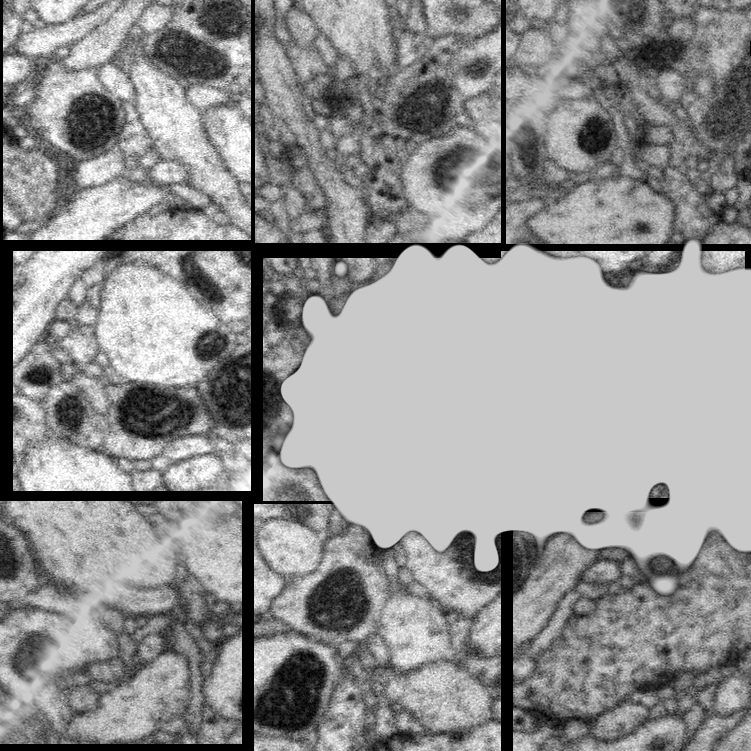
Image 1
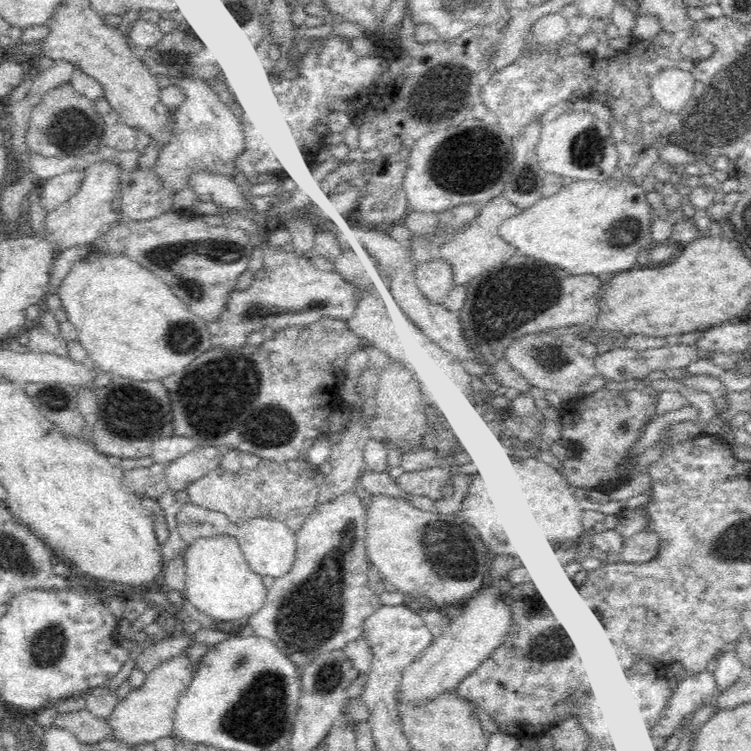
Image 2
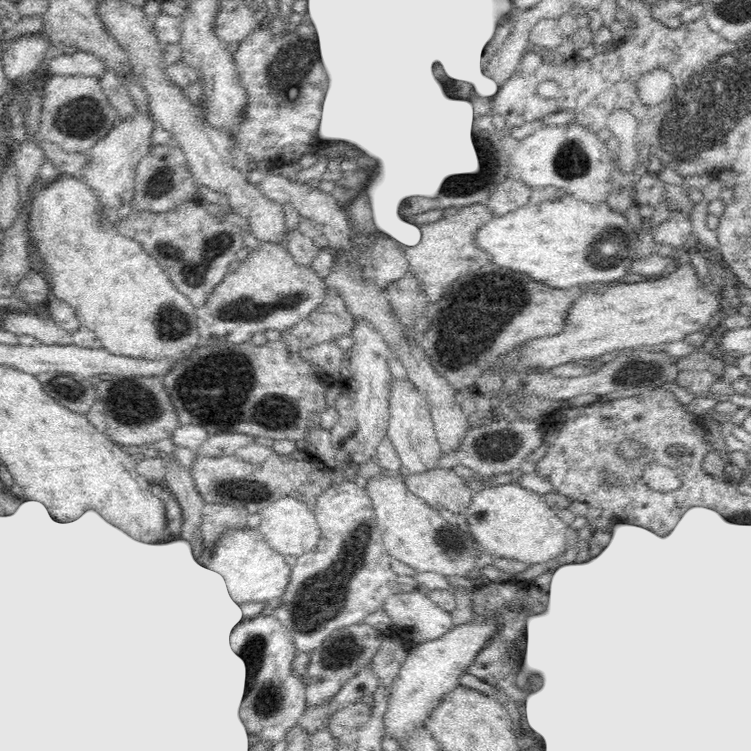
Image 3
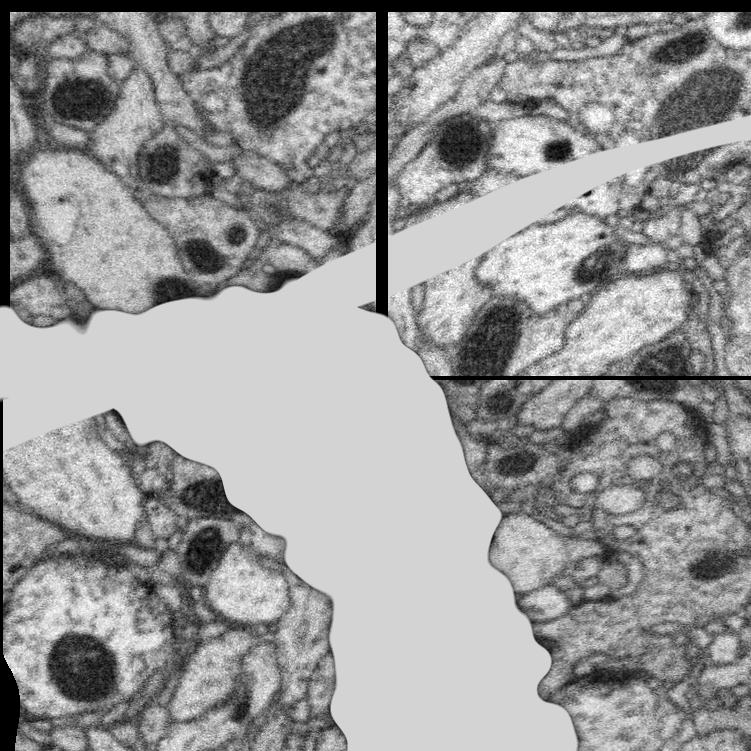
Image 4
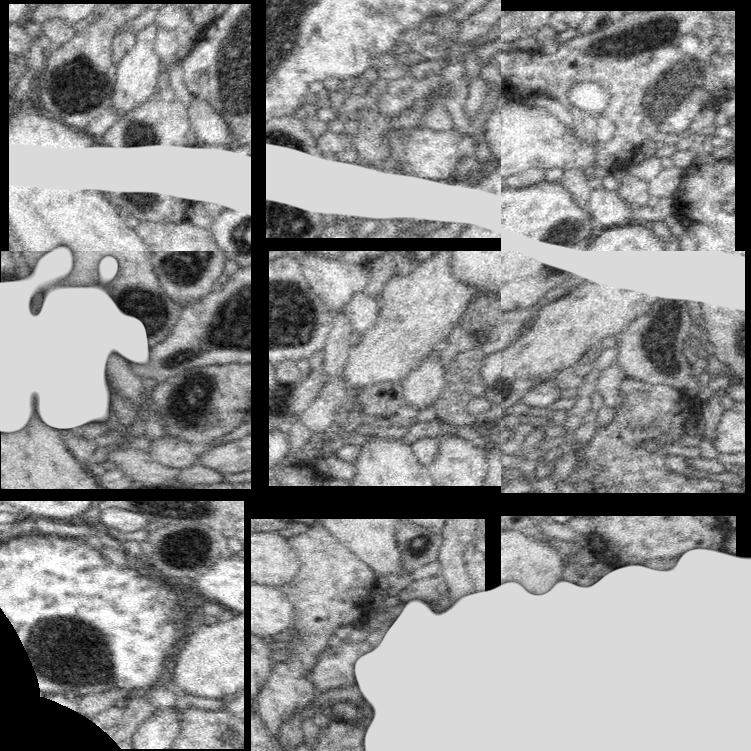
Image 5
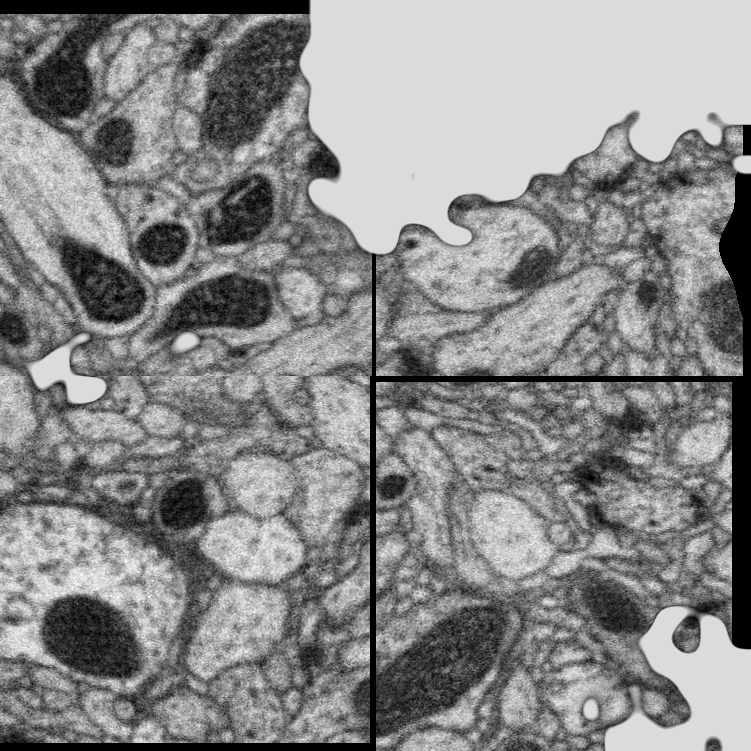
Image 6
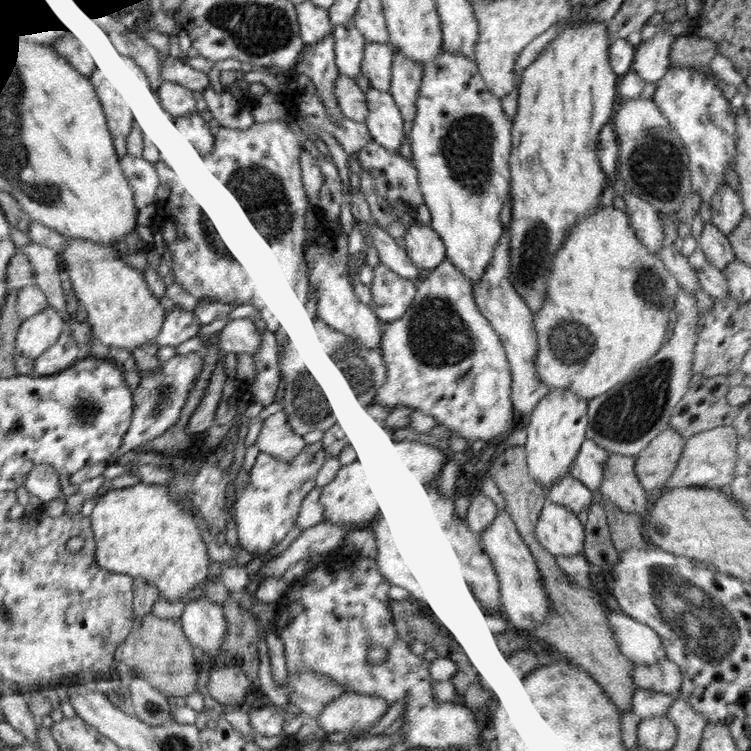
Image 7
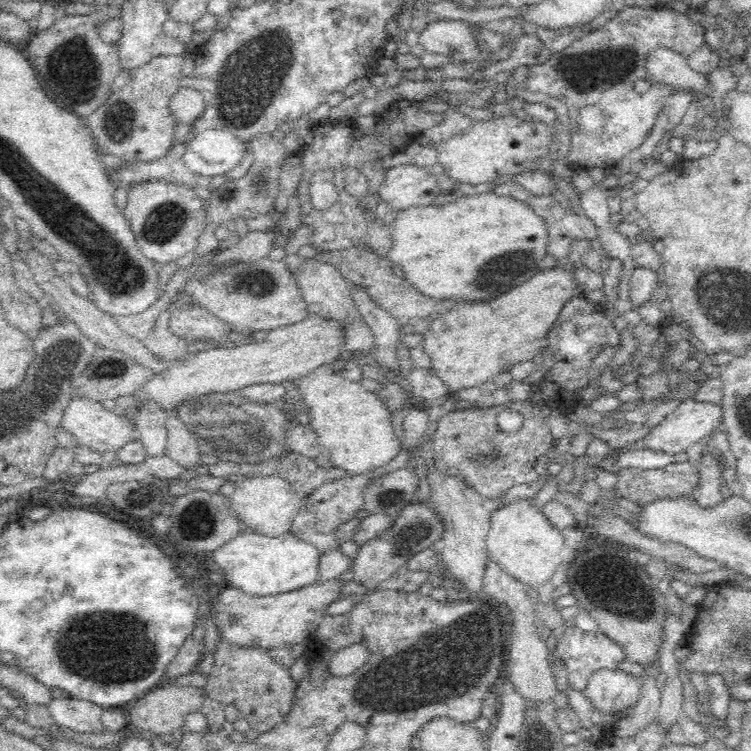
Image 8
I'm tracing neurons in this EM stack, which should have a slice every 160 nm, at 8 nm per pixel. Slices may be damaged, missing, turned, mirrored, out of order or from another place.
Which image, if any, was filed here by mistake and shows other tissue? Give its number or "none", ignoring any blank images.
7

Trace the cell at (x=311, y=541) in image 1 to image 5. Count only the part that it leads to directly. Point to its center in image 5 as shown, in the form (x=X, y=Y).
(x=266, y=558)

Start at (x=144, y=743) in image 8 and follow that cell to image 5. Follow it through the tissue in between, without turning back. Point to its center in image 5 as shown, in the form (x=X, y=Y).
(x=155, y=736)

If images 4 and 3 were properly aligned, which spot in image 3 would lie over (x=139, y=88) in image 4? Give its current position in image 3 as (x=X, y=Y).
(x=134, y=94)

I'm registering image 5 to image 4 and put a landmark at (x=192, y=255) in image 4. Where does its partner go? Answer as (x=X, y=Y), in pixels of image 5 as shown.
(x=175, y=278)

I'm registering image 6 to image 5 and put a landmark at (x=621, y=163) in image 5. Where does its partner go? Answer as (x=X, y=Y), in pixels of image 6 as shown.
(x=613, y=188)

